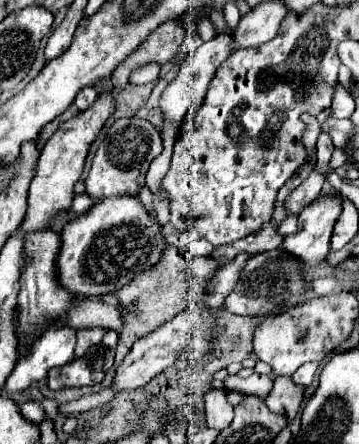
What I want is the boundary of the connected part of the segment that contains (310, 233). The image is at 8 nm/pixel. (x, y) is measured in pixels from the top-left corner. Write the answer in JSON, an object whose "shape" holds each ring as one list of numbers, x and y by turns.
{"shape":[[339,192,319,196,299,214,299,228,295,234,287,236,281,242,281,248,303,262,303,268,309,270,331,250,331,232,341,212,343,196]]}

